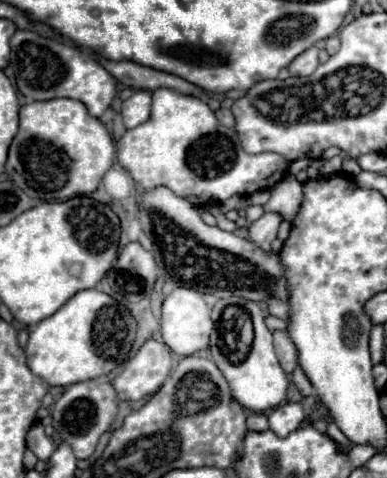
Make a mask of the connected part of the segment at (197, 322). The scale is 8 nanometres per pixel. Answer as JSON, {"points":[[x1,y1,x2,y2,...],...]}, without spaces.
{"points":[[185,287,173,289,163,301,161,333,163,333,163,341,169,345,169,349,181,357,195,355,197,351,207,349,209,337,213,333,213,319,211,319,211,309,203,301,203,295,193,289,185,289]]}

